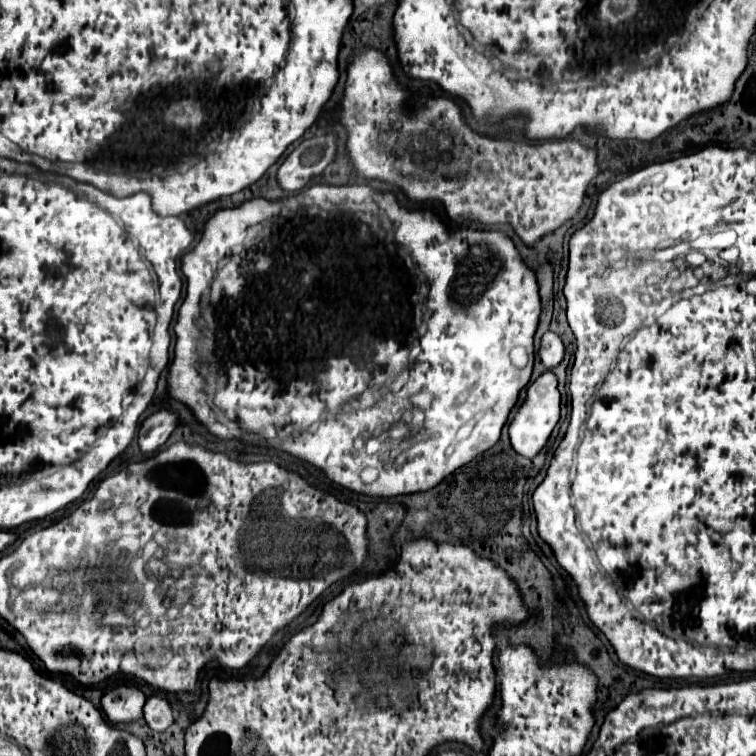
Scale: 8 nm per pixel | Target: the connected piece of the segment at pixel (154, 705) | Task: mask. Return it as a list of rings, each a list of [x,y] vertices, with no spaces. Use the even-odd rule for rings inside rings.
[[[148,697],[146,705],[144,705],[144,719],[148,723],[148,727],[156,733],[162,733],[166,731],[172,723],[174,723],[174,717],[172,717],[172,709],[168,705],[166,699],[162,697]]]

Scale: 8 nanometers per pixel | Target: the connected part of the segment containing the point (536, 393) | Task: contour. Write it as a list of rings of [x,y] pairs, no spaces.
[[[546,371],[528,387],[526,399],[518,407],[518,411],[510,423],[510,443],[512,443],[514,451],[522,457],[528,457],[528,459],[536,457],[538,451],[546,445],[558,419],[560,419],[560,393],[556,387],[556,377],[550,371]]]

